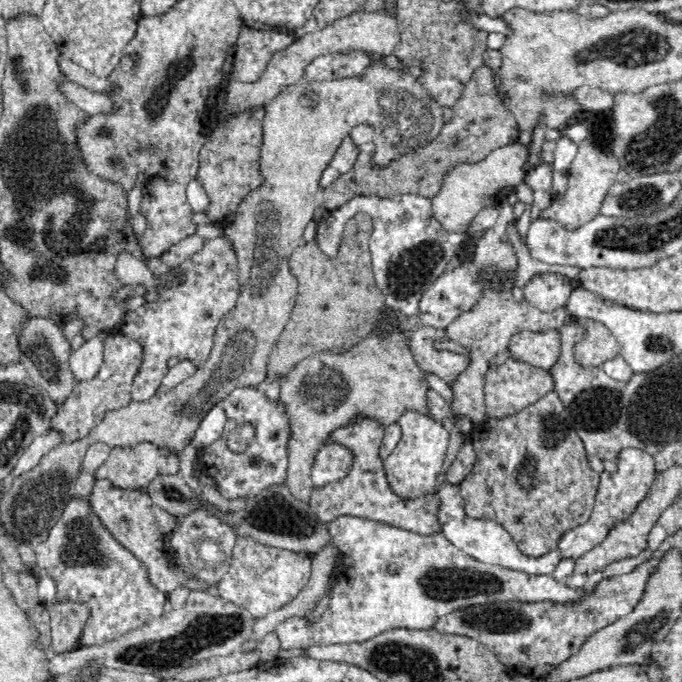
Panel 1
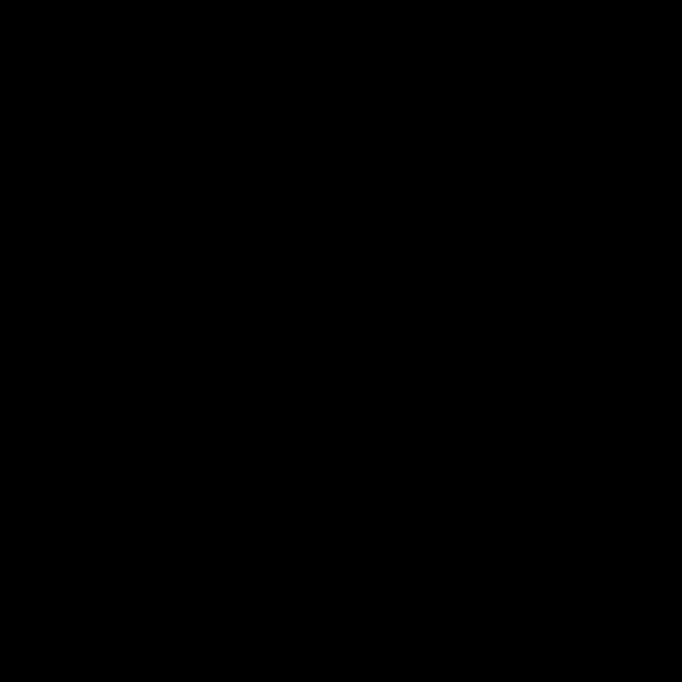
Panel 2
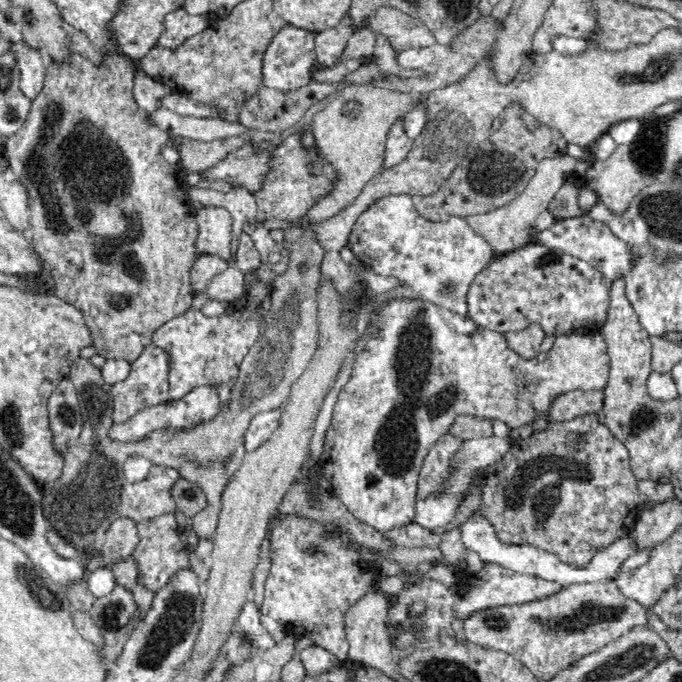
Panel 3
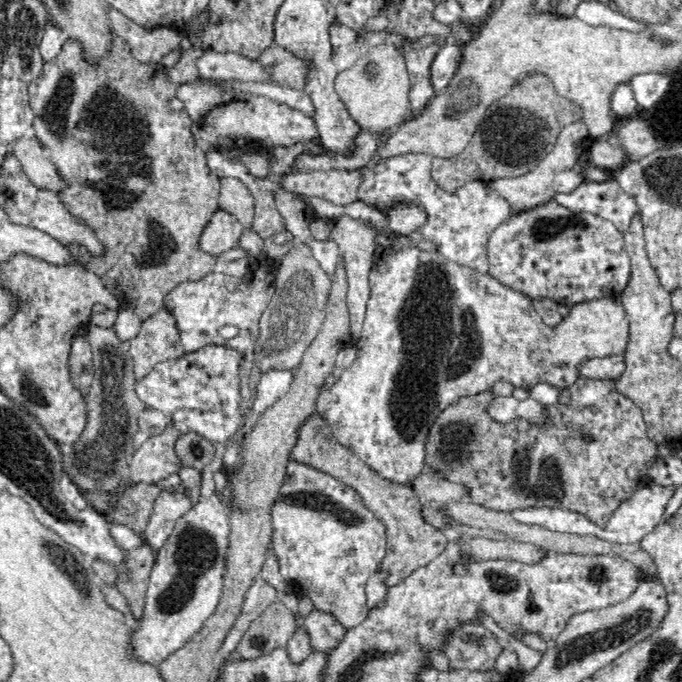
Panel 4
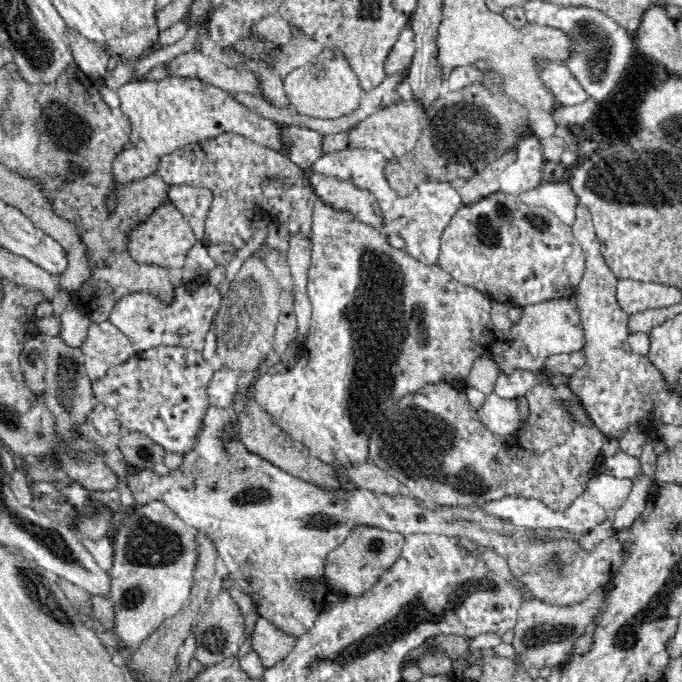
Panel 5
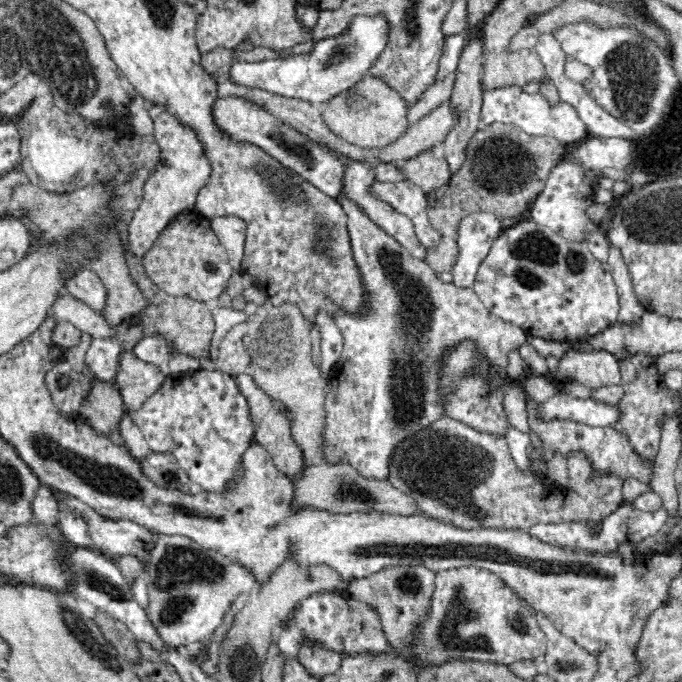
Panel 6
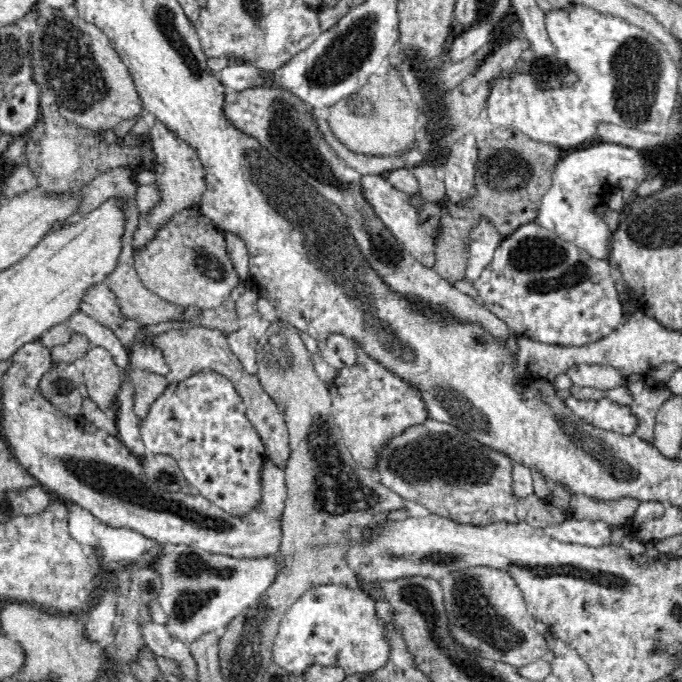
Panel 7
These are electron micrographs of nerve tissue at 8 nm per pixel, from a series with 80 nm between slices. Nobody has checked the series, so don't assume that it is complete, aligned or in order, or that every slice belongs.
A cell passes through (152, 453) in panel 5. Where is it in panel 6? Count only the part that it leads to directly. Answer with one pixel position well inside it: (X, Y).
(164, 470)

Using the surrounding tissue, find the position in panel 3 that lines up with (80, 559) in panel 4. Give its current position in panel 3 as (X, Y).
(69, 607)

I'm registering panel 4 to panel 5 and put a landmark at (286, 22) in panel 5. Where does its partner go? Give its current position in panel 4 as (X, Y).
(342, 27)

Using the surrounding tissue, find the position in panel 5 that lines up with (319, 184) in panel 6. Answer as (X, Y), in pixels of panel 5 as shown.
(286, 159)

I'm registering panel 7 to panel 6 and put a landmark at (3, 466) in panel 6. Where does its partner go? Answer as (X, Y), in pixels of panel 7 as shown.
(3, 466)

